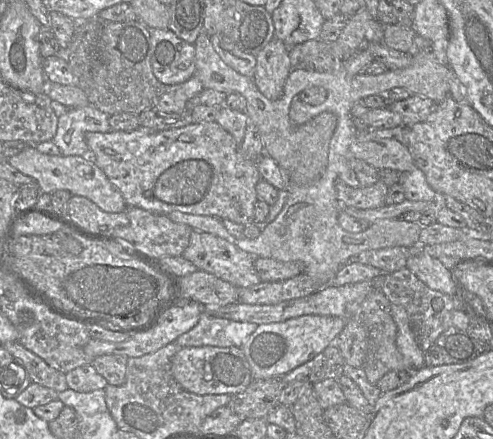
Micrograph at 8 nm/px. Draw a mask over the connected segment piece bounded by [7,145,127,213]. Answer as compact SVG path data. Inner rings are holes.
M27 145L25 149L10 157L7 161L23 174L32 177L38 183L42 193L52 194L58 190L67 190L72 195L82 196L91 200L101 210L108 213L124 212L127 208L120 191L93 162L92 158L48 155L39 152L36 145Z

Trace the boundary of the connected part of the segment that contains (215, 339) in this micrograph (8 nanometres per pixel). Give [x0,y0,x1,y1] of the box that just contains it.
[176,313,258,347]

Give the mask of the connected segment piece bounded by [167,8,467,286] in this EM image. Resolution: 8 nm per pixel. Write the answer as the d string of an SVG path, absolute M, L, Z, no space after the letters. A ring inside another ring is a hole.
M366 8L352 16L336 42L331 43L331 55L335 58L334 69L331 72L315 72L294 67L285 82L282 96L277 100L267 99L258 90L254 78L239 74L225 64L203 28L195 42L194 76L202 82L204 89L213 89L226 95L239 93L245 97L248 120L258 127L265 154L275 160L286 174L289 196L276 219L256 239L236 239L227 231L222 220L213 216L173 211L167 215L169 219L186 224L194 231L223 238L258 258L302 263L303 273L321 283L321 286L330 286L339 269L361 252L415 245L419 241L422 226L401 218L378 220L360 233L347 232L339 225L338 216L344 206L337 198L336 182L350 160L360 159L378 170L389 168L400 173L417 168L408 147L398 140L365 136L368 131L357 131L351 118L351 109L365 97L385 95L393 88L404 88L412 95L435 102L452 99L458 103L467 103L466 90L452 69L440 64L431 50L416 51L414 30L398 23L384 26L383 43L391 49L411 53L413 57L410 65L403 69L388 70L380 75L349 76L344 62L365 44L367 23L372 19ZM313 86L327 91L326 100L317 106L299 99L302 91Z

